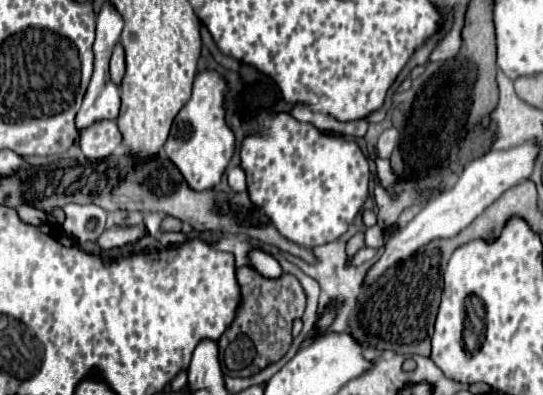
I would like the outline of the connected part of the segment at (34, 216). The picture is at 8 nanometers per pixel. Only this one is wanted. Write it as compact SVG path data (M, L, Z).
M20 204L20 206L16 208L16 212L18 212L20 220L26 222L26 224L40 226L40 224L46 222L46 214L44 214L42 210L38 210L38 208L28 208L28 204Z

